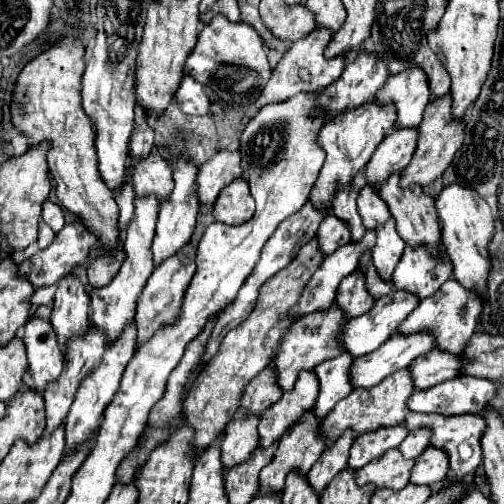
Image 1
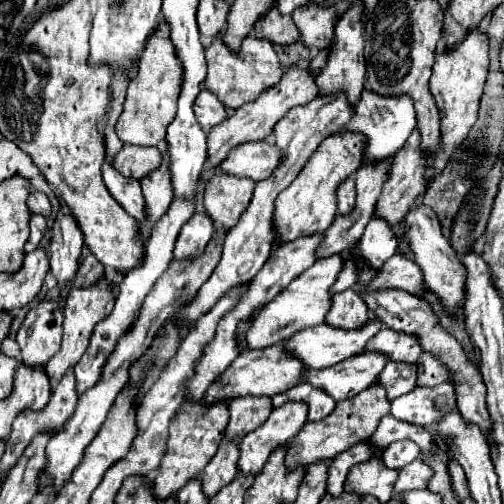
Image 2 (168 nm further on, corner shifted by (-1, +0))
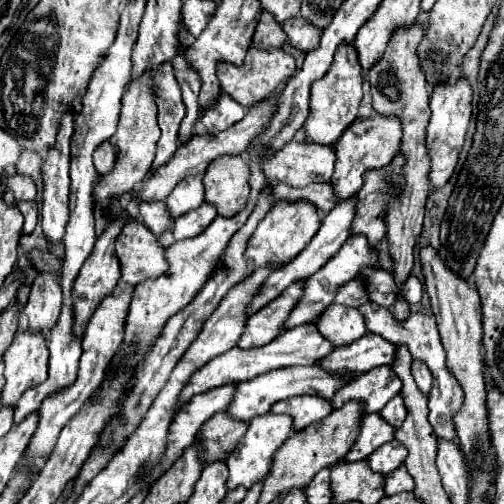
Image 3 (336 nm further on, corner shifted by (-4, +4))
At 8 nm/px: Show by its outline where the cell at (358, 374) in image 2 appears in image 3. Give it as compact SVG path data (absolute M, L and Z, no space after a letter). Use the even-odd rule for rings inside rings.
M319 364L315 366L295 366L295 368L279 368L275 372L267 372L263 376L255 376L255 380L245 380L245 382L239 382L237 386L237 392L235 392L235 398L233 402L229 404L227 412L237 418L237 420L251 420L255 416L261 416L265 414L271 404L279 402L279 400L287 400L291 396L303 396L303 394L315 394L315 396L321 396L321 398L327 398L331 400L339 388L343 388L343 384L351 382L353 376L349 374L331 374L327 372L325 368L321 368Z

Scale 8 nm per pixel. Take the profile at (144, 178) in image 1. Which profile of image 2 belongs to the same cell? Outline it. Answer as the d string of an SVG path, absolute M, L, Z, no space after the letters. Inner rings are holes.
M124 144L122 150L112 160L112 166L120 174L128 178L136 178L136 180L142 180L158 164L160 164L158 148L140 148L132 144Z

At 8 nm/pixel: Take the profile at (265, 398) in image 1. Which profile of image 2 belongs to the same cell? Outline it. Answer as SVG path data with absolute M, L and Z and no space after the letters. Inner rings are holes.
M240 396L228 402L228 410L230 420L224 436L230 442L238 442L266 420L266 416L272 412L272 400L268 396Z

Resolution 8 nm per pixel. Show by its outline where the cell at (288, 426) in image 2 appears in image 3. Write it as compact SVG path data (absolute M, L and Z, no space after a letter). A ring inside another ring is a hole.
M267 412L263 416L257 416L255 420L251 420L245 436L241 438L241 442L235 446L235 450L227 458L227 466L229 466L227 488L237 488L239 484L245 488L251 488L251 484L263 480L267 476L267 472L271 470L271 460L273 460L275 452L279 450L279 446L285 444L285 440L293 432L295 432L293 430L293 418L287 414Z

